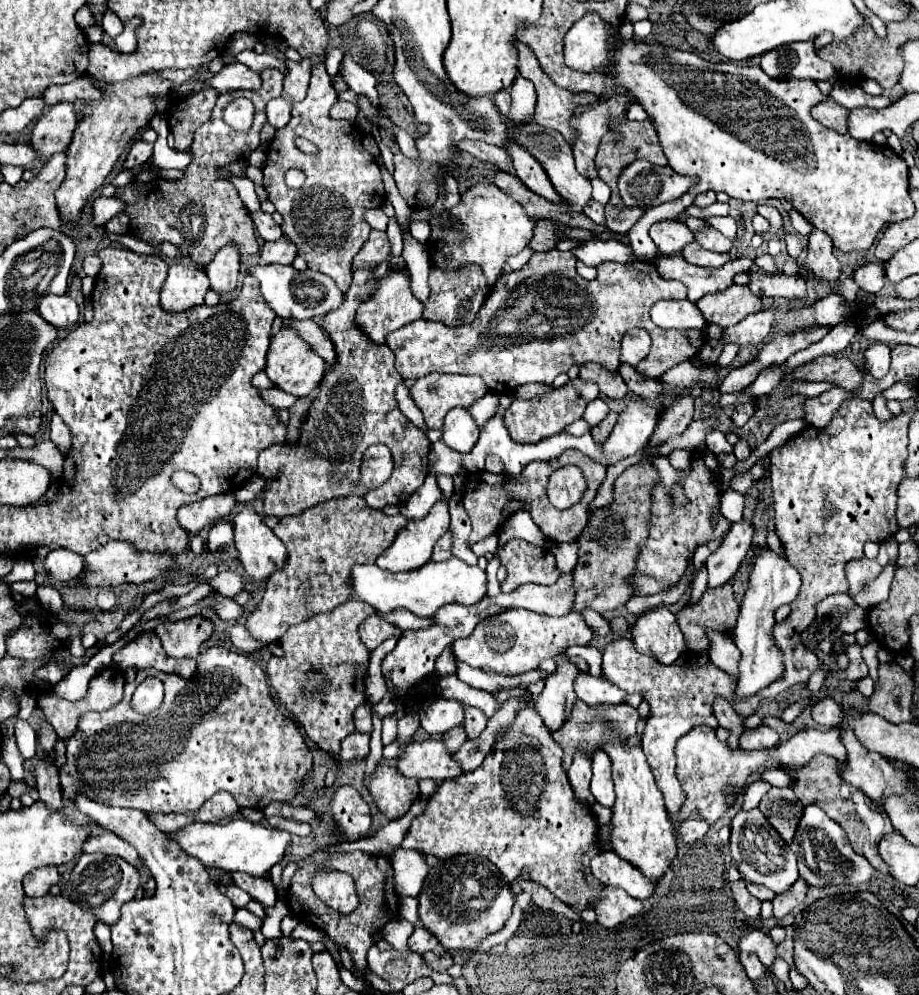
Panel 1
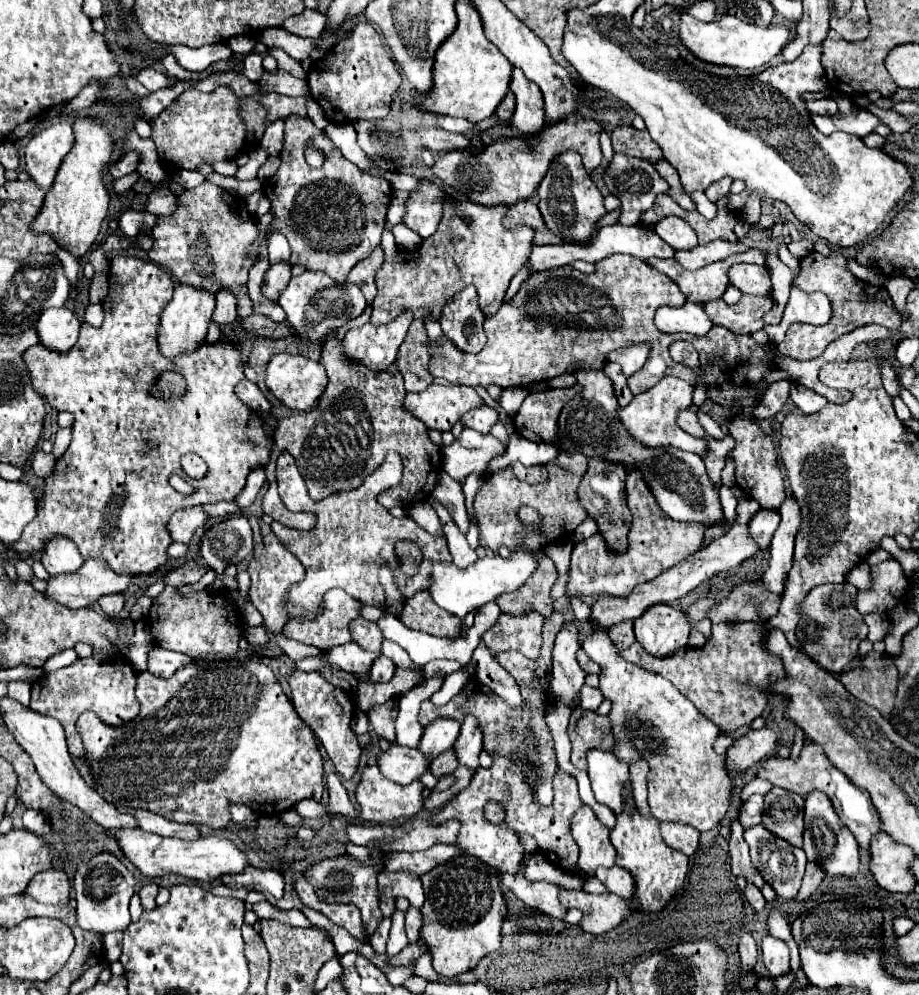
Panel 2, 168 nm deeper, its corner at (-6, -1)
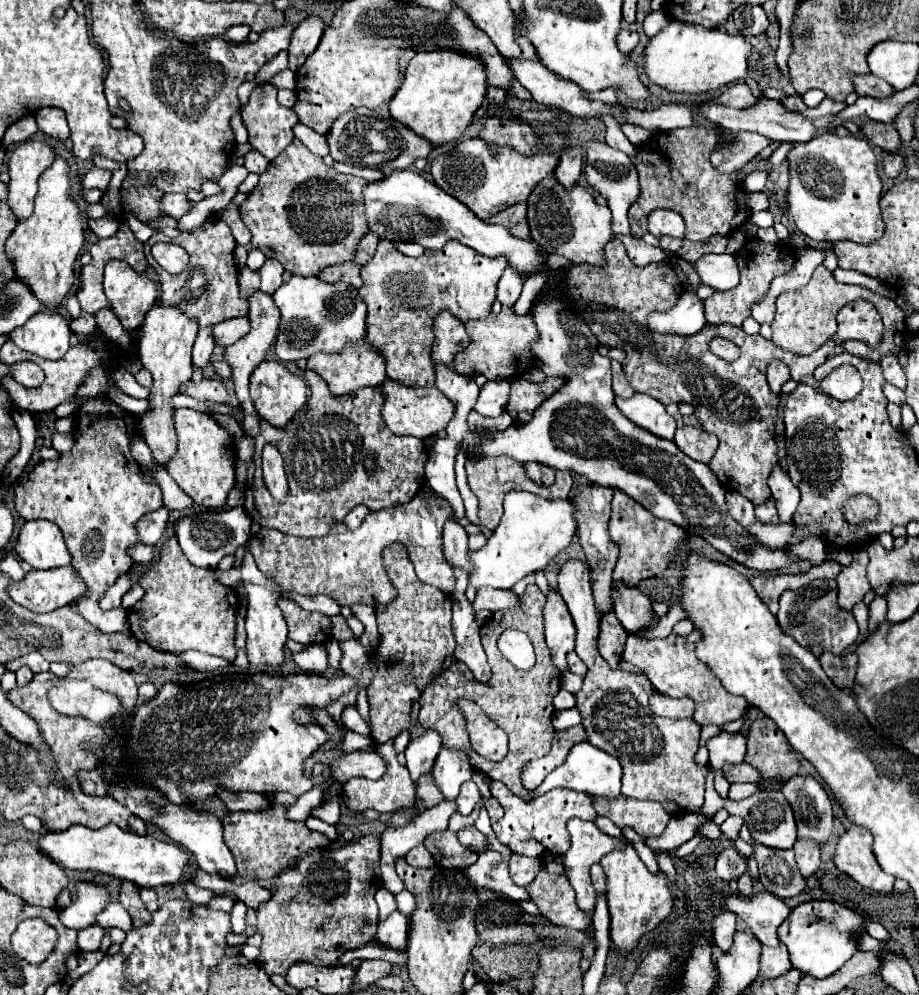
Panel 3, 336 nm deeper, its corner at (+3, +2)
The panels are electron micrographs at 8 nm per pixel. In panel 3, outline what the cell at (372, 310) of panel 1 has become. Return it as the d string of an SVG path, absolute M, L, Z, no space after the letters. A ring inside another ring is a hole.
M362 341L358 345L348 345L340 355L314 355L308 359L308 369L318 373L326 383L332 395L348 395L352 391L364 389L364 387L376 387L386 381L386 369L384 359L370 347L368 341Z

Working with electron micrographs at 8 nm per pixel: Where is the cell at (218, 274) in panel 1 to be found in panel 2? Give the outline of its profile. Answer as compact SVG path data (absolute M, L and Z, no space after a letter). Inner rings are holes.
M221 288L217 292L217 308L213 312L213 320L219 326L227 326L237 318L237 300L233 298L233 292L227 288Z

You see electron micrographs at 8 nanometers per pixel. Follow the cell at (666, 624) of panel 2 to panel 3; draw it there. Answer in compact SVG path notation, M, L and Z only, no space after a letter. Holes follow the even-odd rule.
M620 581L614 583L612 613L628 633L652 627L658 621L658 617L652 613L650 599L638 587L626 587L620 585Z

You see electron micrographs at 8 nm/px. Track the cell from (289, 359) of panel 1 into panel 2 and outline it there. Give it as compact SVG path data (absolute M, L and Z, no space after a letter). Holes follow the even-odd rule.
M275 354L267 366L267 376L265 376L265 384L267 390L279 398L285 406L293 408L293 410L309 410L317 398L323 394L325 384L327 384L327 376L325 376L325 368L321 368L319 362L307 358L307 356L299 356L299 354Z

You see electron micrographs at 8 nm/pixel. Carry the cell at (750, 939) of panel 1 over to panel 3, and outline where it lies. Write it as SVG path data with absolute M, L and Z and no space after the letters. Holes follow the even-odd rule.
M784 945L778 947L762 947L760 955L760 977L770 979L770 977L782 977L792 969L790 957Z

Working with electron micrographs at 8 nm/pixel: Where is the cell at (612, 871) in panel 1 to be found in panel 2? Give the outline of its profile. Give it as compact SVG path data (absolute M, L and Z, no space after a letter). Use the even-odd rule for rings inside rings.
M621 866L597 868L595 876L601 880L601 884L609 892L613 892L613 894L625 898L625 900L633 898L633 894L635 894L635 880L633 880L631 872L627 872L625 868L621 868Z

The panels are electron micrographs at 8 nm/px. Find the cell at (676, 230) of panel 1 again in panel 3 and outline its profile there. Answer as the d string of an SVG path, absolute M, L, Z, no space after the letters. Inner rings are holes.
M656 209L650 217L648 217L648 231L654 237L684 237L684 219L680 215L676 215L676 211L670 209Z

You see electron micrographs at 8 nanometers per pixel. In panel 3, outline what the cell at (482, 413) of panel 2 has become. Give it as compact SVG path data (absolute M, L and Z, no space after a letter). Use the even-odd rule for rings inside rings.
M488 381L480 389L480 397L476 401L476 411L488 417L498 417L504 413L510 397L510 381Z

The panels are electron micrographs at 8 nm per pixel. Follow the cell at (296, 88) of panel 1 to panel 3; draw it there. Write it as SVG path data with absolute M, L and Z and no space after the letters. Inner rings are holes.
M258 85L252 95L250 95L250 101L242 107L242 119L244 119L244 125L248 127L248 133L250 133L250 143L254 145L254 149L258 149L268 161L276 159L278 153L282 153L288 143L294 141L294 133L292 133L292 127L298 123L298 117L292 109L288 107L282 107L278 101L276 101L276 87L274 85Z

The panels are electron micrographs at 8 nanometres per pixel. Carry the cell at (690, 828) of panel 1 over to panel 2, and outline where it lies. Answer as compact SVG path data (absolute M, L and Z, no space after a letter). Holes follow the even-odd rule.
M661 822L661 832L663 832L663 840L671 846L677 848L681 852L685 852L687 856L691 856L697 850L697 842L699 842L699 832L695 828L689 828L685 824L673 824L673 822Z

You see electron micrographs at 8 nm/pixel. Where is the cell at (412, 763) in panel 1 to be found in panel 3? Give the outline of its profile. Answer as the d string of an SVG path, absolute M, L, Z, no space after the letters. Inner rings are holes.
M354 751L346 753L330 763L330 777L334 785L344 785L352 777L380 779L386 771L382 757L376 751Z

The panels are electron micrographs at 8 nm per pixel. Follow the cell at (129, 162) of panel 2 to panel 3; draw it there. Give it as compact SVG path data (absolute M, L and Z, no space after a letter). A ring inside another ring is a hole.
M92 167L84 177L82 177L82 187L84 189L100 189L100 191L108 191L108 183L110 183L112 173Z

